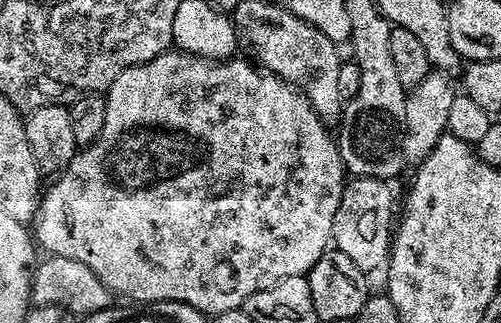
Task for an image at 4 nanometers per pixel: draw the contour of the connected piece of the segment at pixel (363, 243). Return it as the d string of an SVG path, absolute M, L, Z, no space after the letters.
M379 177L350 178L343 189L343 197L339 197L339 209L335 209L332 246L347 253L347 257L367 273L374 273L380 267L382 270L389 262L395 234L393 186L390 180Z

